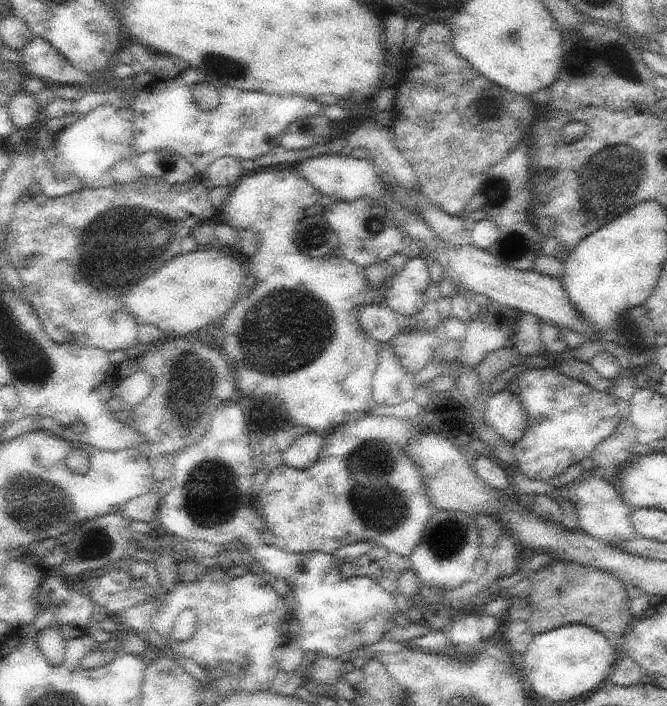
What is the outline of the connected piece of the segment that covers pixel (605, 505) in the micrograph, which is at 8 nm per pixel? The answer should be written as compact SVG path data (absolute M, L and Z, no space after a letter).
M587 476L583 482L579 484L569 484L569 488L563 488L563 496L569 498L579 514L579 528L597 538L597 540L605 540L611 546L619 546L625 544L633 538L637 538L639 534L635 532L633 524L631 524L631 506L621 498L621 494L613 488L613 484L601 480L599 476Z

